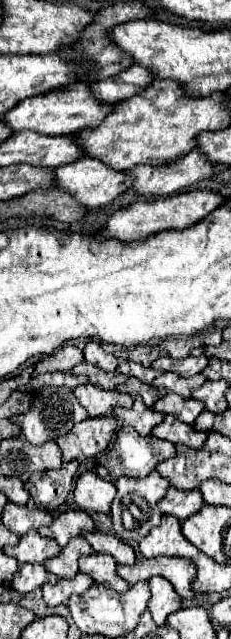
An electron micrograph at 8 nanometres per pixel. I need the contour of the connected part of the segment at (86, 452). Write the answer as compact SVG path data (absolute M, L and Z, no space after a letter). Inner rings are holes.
M114 417L86 419L82 423L76 423L72 431L56 439L58 447L62 449L62 461L64 463L72 459L84 461L104 453L116 431L118 431L118 421Z

